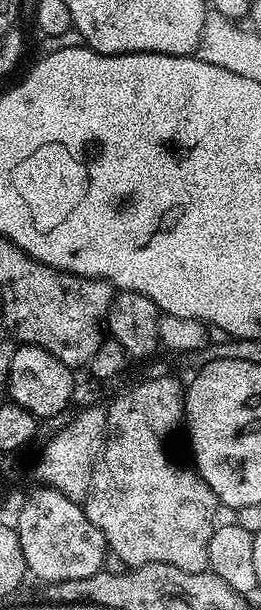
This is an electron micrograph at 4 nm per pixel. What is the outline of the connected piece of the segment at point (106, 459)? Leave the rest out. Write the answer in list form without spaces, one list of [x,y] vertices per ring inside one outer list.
[[[149,378],[131,387],[126,394],[119,395],[113,407],[108,407],[107,413],[107,441],[93,468],[93,483],[83,503],[87,520],[103,532],[105,545],[112,557],[114,554],[121,561],[118,563],[126,567],[158,562],[175,564],[175,568],[183,568],[183,572],[206,573],[209,570],[207,544],[211,544],[215,529],[213,506],[218,505],[218,500],[196,469],[180,466],[169,455],[169,437],[176,426],[178,429],[182,425],[185,413],[183,382],[177,378]]]

